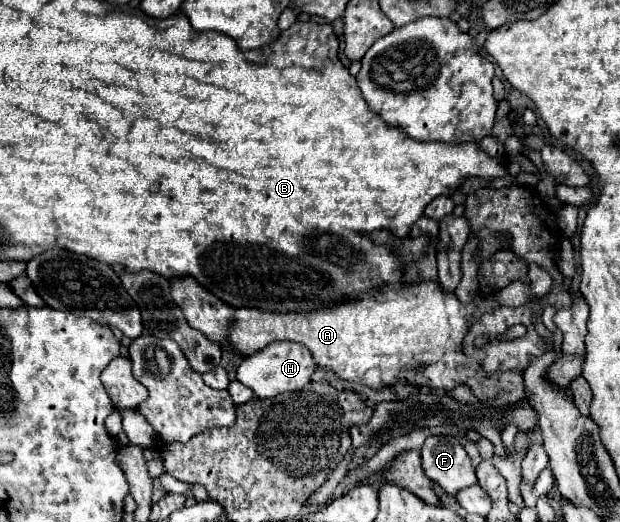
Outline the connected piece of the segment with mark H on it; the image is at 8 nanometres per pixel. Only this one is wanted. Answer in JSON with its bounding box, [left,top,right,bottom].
[238,343,316,399]

